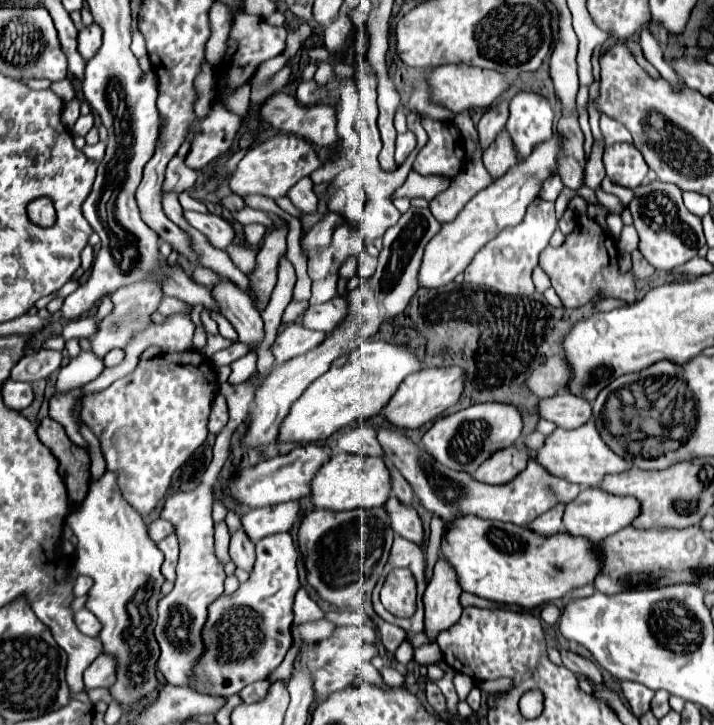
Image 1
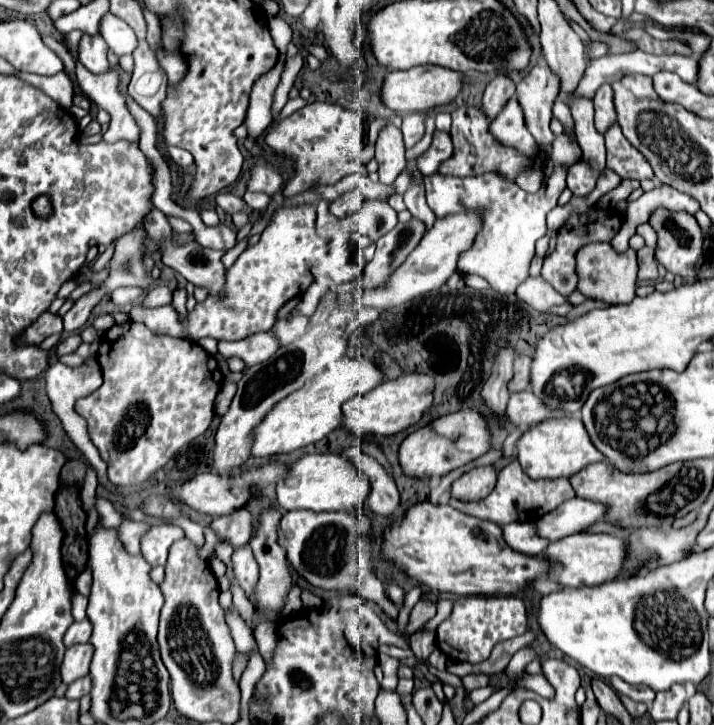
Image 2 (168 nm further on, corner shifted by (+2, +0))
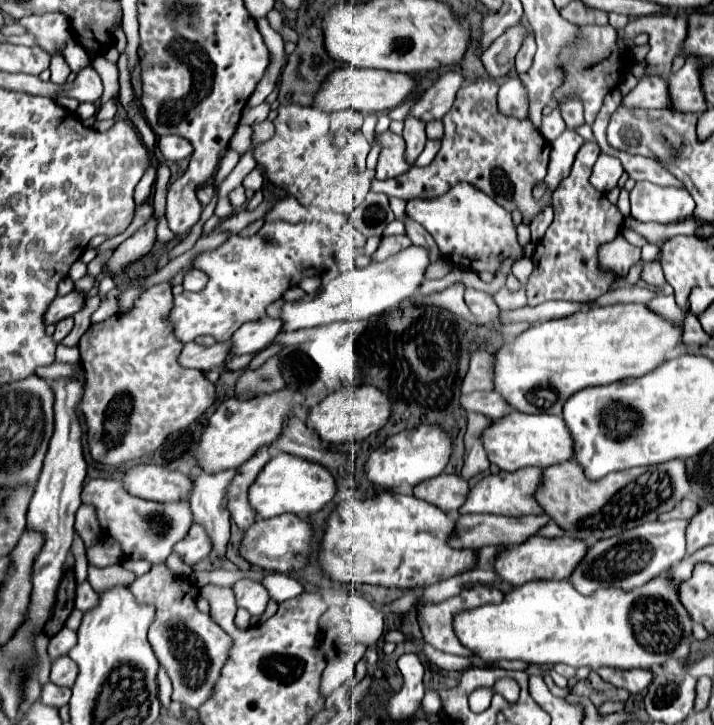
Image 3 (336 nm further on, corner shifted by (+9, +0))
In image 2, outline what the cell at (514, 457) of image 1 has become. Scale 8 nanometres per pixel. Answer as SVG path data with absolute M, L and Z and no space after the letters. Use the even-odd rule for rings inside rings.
M493 465L473 467L471 471L463 473L451 487L451 497L461 501L477 501L487 497L487 493L495 487L497 469Z

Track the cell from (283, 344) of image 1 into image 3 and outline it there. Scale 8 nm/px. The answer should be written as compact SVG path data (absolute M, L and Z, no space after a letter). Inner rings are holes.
M186 343L184 351L180 353L178 363L182 367L188 367L188 369L206 371L206 369L214 369L214 367L222 365L228 359L228 353L230 353L228 343L214 343L212 347Z

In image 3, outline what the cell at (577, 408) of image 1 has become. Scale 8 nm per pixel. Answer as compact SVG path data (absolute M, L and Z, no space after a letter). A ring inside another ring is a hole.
M474 391L468 395L460 395L460 405L470 413L482 413L490 419L500 419L512 411L512 407L496 395L496 391Z

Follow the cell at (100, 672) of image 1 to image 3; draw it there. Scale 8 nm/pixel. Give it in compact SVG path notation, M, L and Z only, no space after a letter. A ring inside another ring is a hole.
M46 683L42 685L42 695L40 695L40 701L44 705L52 705L52 707L62 707L66 705L70 699L70 689L66 687L56 687L54 683Z

